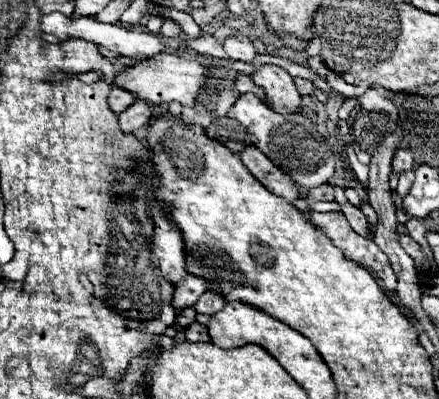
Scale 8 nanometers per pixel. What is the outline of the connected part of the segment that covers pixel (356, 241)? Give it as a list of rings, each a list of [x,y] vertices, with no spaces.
[[[307,210],[307,220],[311,224],[315,224],[325,236],[331,238],[331,242],[343,250],[343,254],[357,262],[359,266],[365,266],[367,270],[373,272],[373,276],[391,292],[397,290],[397,280],[395,280],[395,272],[391,270],[389,258],[385,256],[385,252],[369,238],[359,236],[347,222],[343,212],[315,212],[315,210]]]

